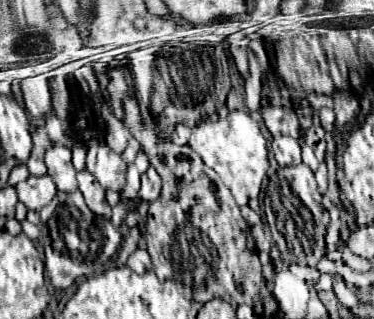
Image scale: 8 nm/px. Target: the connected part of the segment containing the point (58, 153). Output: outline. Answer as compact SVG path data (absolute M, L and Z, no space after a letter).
M51 147L45 153L45 163L47 163L47 171L59 191L65 191L65 193L77 191L77 179L75 179L77 171L71 163L71 149Z

